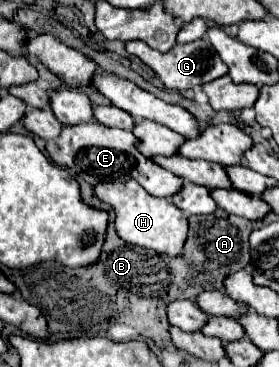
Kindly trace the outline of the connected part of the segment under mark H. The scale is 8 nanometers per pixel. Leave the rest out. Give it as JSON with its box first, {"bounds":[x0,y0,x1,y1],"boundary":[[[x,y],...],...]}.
{"bounds":[94,183,188,255],"boundary":[[[102,183],[94,189],[94,195],[116,211],[116,231],[126,243],[134,243],[146,249],[152,249],[162,255],[182,255],[184,243],[188,239],[188,219],[186,215],[170,201],[170,199],[158,199],[144,191],[138,183]]]}

